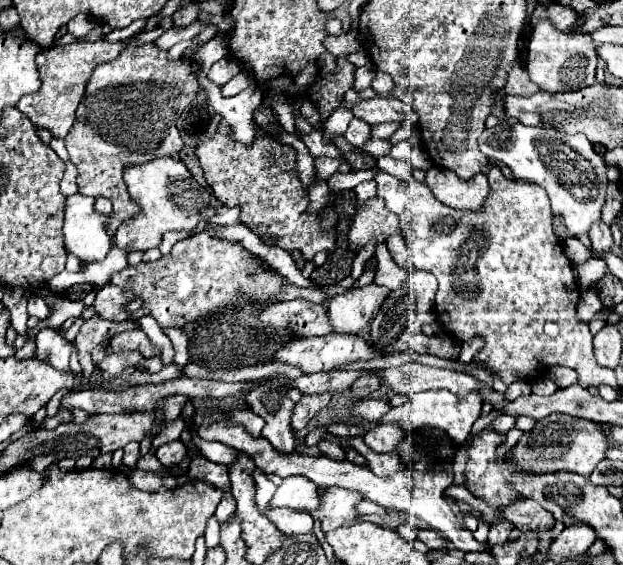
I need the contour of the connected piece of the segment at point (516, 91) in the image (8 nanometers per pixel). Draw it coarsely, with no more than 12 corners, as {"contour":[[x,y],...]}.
{"contour":[[515,63],[505,93],[531,97],[539,91],[523,63]]}

